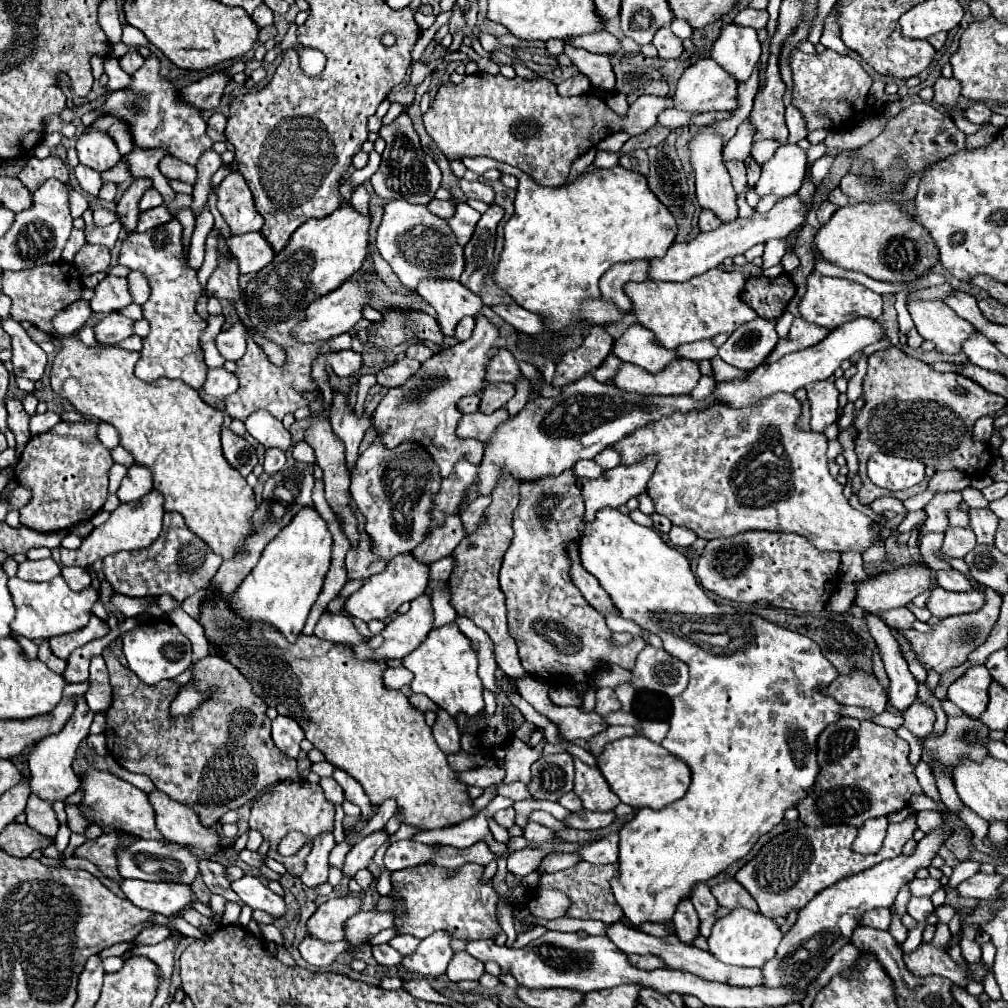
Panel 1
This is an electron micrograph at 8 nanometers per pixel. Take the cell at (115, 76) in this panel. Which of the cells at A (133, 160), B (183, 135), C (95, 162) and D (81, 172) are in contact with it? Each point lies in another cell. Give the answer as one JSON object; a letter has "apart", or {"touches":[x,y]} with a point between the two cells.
{"A":"apart","B":{"touches":[123,87]},"C":"apart","D":"apart"}

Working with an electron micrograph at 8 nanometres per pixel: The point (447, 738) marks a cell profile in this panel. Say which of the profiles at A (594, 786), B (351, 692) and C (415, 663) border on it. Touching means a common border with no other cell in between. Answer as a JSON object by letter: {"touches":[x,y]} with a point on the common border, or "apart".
{"A":"apart","B":{"touches":[437,743]},"C":{"touches":[447,713]}}

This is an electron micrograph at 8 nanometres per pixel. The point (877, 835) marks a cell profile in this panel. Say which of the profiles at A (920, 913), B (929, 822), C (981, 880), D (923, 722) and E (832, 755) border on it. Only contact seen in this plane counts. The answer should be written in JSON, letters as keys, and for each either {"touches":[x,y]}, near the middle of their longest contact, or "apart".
{"A":"apart","B":"apart","C":"apart","D":"apart","E":{"touches":[872,818]}}

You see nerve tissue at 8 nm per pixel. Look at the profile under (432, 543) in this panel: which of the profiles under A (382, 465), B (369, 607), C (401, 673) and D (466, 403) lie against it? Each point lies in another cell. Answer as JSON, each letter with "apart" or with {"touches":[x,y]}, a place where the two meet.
{"A":{"touches":[418,544]},"B":{"touches":[417,561]},"C":"apart","D":"apart"}

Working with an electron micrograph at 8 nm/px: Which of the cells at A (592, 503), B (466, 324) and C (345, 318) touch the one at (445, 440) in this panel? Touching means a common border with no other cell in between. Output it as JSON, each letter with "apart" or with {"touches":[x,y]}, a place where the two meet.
{"A":"apart","B":{"touches":[472,331]},"C":"apart"}

